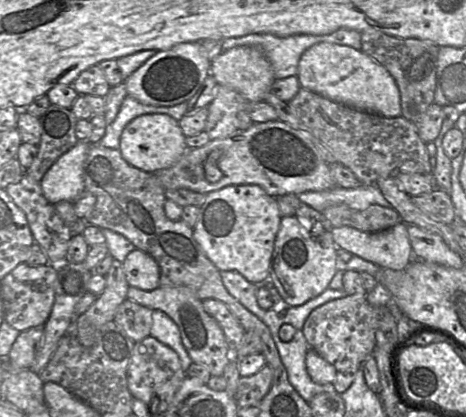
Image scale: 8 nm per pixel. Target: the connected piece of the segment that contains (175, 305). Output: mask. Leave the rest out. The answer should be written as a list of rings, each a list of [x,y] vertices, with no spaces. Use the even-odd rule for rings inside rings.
[[[130,286],[127,299],[166,313],[178,326],[183,346],[191,360],[194,363],[205,365],[211,376],[223,376],[226,365],[233,358],[232,353],[220,325],[204,310],[202,300],[198,299],[189,288],[160,286],[152,291],[144,291]]]

